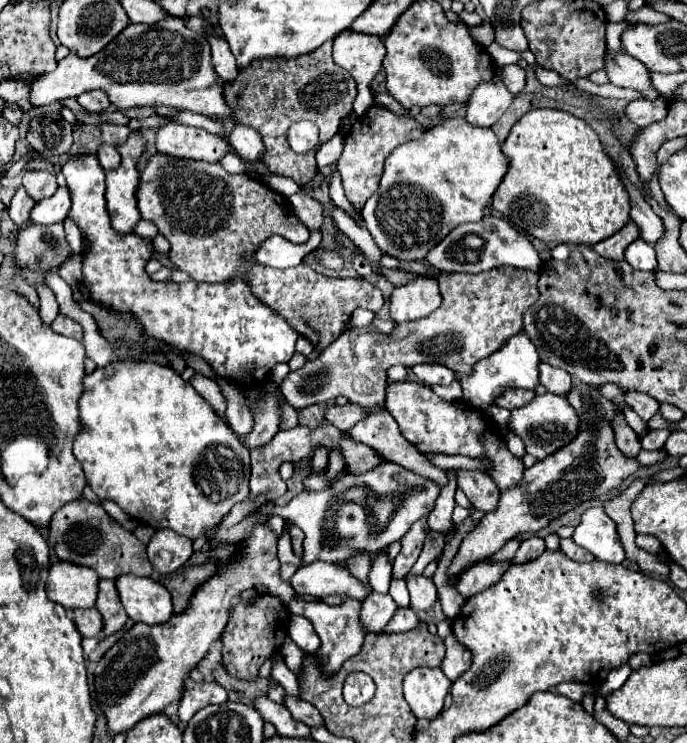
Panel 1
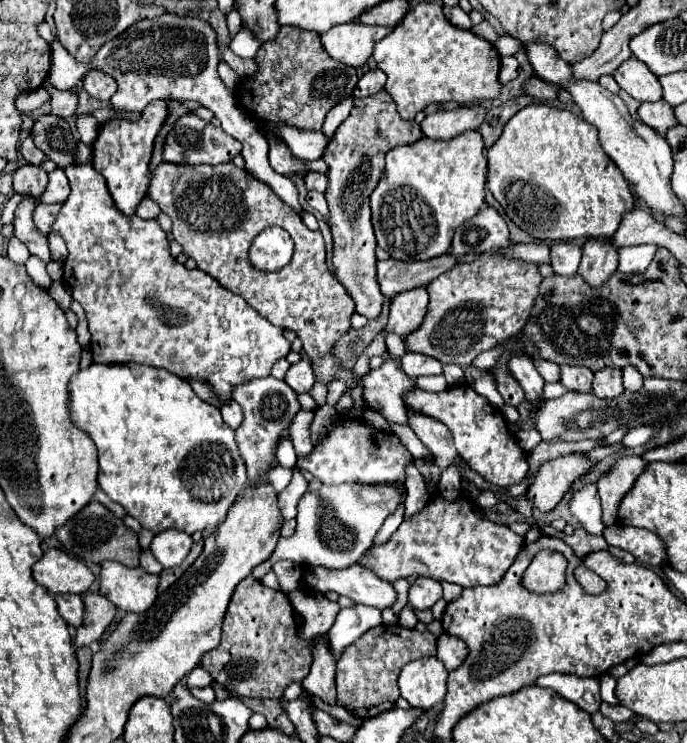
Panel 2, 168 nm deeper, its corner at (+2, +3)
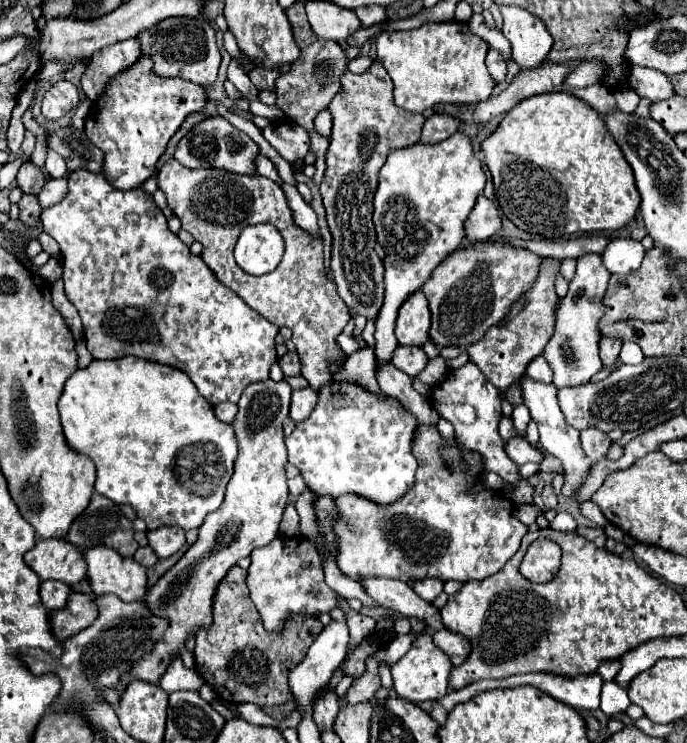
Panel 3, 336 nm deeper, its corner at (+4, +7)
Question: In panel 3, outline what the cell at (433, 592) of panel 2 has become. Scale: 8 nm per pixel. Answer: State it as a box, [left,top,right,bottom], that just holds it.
[413,579,443,603]

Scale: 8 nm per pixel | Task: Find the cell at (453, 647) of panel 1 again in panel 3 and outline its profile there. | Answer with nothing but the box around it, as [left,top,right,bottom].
[433,629,471,665]

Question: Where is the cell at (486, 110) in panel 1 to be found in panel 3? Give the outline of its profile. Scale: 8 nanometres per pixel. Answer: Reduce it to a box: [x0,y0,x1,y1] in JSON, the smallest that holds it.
[419,113,459,145]

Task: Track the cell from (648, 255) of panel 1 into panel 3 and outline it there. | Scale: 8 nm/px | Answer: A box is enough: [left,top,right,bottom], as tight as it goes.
[601,237,645,273]

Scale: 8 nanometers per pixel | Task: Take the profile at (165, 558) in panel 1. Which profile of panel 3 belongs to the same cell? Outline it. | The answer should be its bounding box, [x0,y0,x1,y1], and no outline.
[147,525,185,559]

